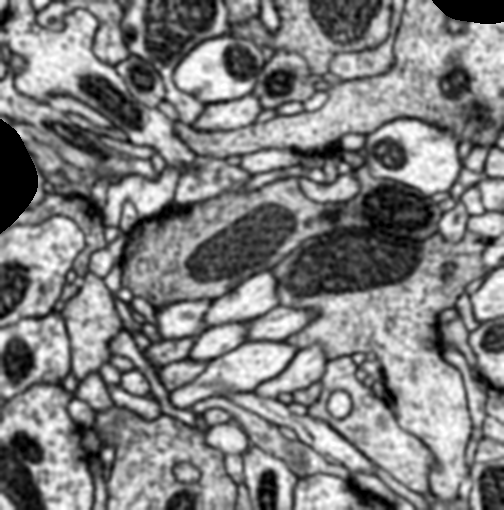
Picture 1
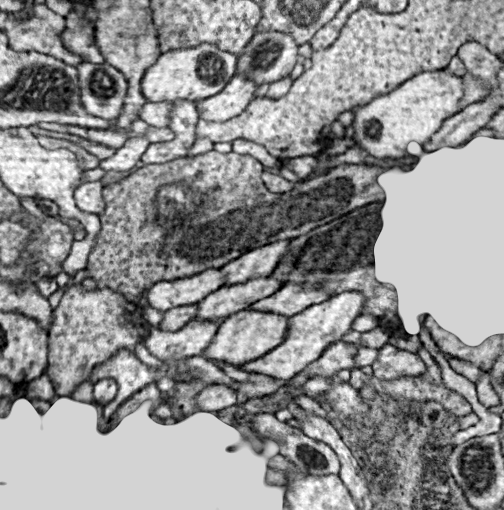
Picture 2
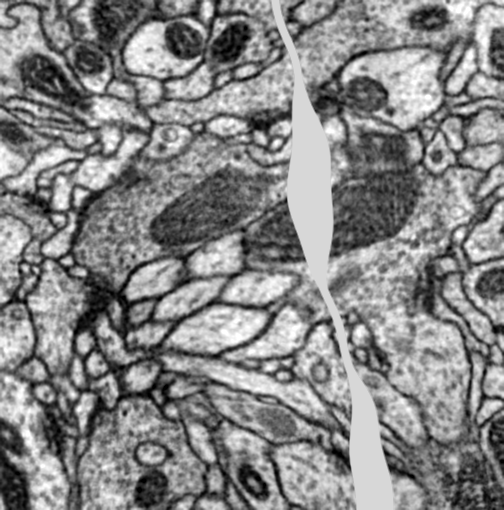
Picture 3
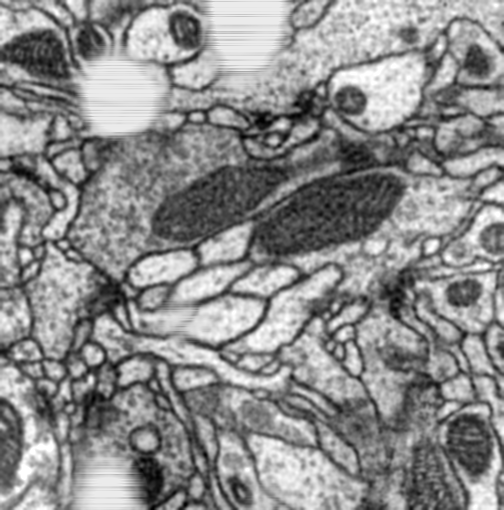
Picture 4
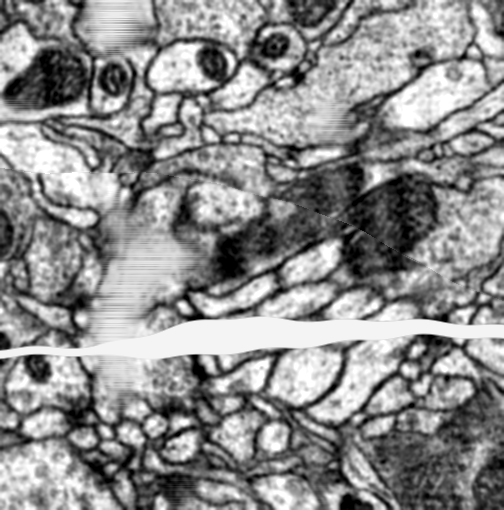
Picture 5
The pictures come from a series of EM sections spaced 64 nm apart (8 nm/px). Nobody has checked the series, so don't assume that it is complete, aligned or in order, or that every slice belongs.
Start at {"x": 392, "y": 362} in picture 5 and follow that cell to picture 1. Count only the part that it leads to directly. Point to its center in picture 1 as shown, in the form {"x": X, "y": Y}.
{"x": 300, "y": 374}

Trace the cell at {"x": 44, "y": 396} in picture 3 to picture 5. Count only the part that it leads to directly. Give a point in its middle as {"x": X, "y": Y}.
{"x": 85, "y": 438}

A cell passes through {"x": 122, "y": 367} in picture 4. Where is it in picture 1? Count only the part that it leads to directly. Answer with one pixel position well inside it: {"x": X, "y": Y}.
{"x": 240, "y": 372}

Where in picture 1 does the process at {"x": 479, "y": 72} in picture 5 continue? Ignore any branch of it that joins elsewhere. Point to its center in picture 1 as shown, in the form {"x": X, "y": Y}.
{"x": 425, "y": 158}

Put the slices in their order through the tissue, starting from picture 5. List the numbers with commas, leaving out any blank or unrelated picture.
5, 2, 4, 3, 1

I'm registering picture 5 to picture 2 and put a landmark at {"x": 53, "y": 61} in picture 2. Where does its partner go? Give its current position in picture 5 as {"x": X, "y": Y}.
{"x": 71, "y": 52}

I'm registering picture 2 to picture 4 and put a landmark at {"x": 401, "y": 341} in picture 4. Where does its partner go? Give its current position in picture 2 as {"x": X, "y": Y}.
{"x": 414, "y": 373}

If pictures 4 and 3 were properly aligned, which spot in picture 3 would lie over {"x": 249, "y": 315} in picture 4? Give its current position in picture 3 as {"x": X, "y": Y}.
{"x": 259, "y": 320}

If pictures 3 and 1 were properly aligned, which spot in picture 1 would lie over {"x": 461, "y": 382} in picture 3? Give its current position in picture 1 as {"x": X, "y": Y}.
{"x": 459, "y": 429}

